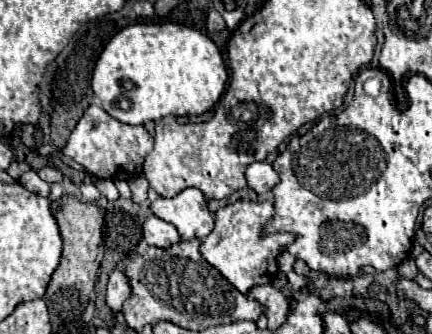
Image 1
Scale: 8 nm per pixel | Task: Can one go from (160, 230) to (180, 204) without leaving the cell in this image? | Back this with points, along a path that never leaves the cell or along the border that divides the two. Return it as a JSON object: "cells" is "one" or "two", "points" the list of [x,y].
{"cells":"two","points":[[153,214],[163,219],[163,221],[167,221],[167,223],[171,223],[171,225],[174,225],[177,228],[177,231],[179,232],[181,242]]}

